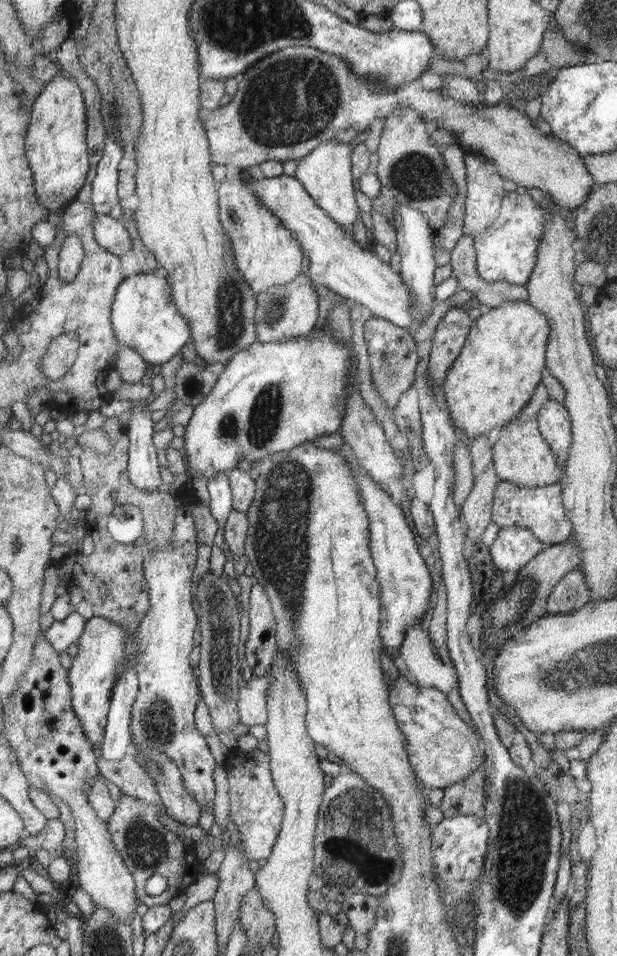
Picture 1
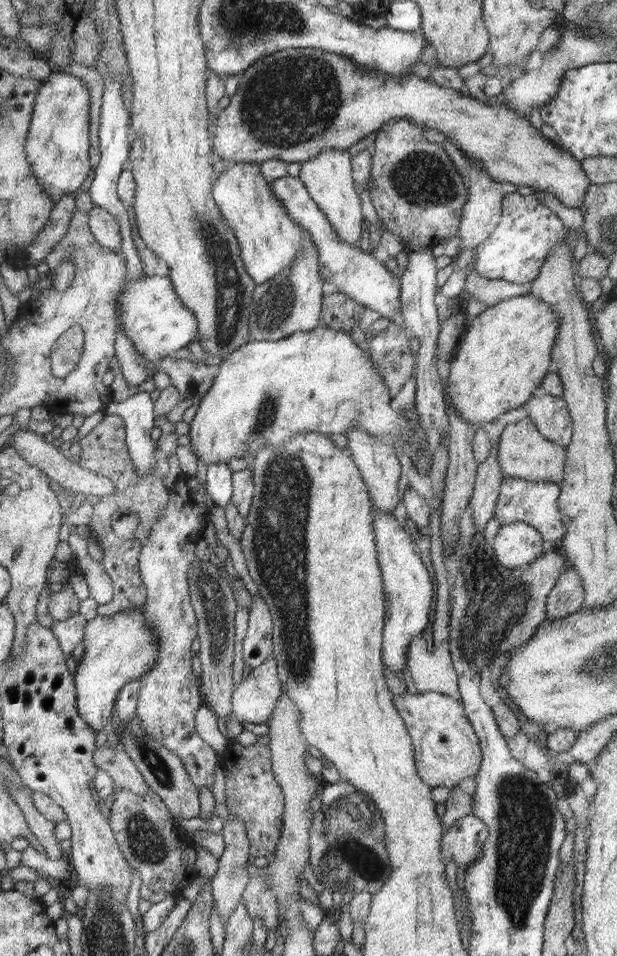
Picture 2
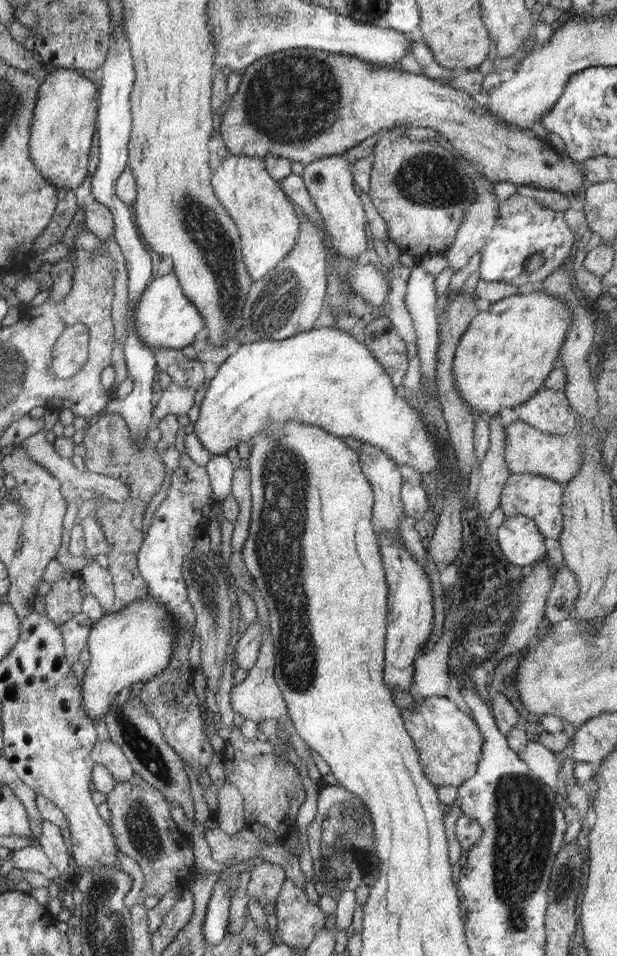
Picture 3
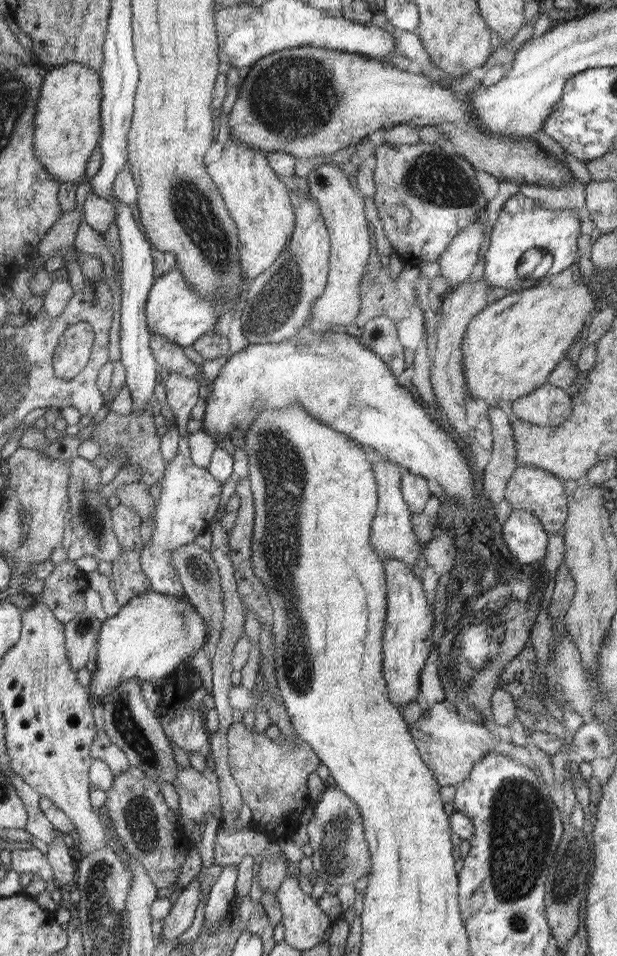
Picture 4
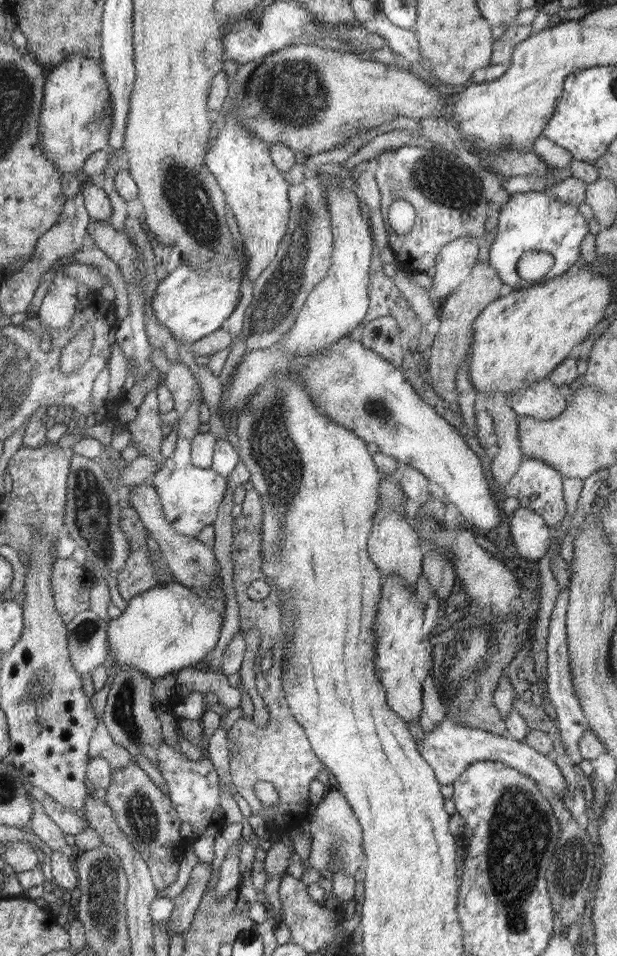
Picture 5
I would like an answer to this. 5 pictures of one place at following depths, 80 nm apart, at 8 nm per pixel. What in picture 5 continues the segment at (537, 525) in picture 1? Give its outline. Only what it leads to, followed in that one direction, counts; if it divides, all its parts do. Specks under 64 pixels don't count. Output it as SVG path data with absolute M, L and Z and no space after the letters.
M524 458L520 468L503 488L503 494L507 497L518 499L519 506L536 511L546 523L546 526L554 528L566 518L566 501L563 497L564 476L551 466L535 458Z

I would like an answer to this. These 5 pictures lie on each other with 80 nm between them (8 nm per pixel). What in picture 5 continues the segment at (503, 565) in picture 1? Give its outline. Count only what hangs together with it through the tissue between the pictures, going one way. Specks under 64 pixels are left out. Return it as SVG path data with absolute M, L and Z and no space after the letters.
M518 507L506 520L518 554L527 561L538 562L548 552L553 540L551 528L536 511L529 508Z

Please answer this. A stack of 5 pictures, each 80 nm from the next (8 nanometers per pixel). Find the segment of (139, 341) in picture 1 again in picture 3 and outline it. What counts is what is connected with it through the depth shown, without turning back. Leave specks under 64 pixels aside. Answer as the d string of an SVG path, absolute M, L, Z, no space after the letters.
M172 270L166 275L154 277L139 294L133 314L134 328L140 342L154 352L154 348L178 348L190 346L198 333L206 326L202 313L184 294L179 278Z

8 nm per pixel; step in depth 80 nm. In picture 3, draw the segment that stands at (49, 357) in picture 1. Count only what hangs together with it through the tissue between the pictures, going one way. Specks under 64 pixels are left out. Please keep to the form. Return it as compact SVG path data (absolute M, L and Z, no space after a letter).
M76 323L63 331L52 350L55 374L64 380L73 377L87 361L89 353L89 328Z

